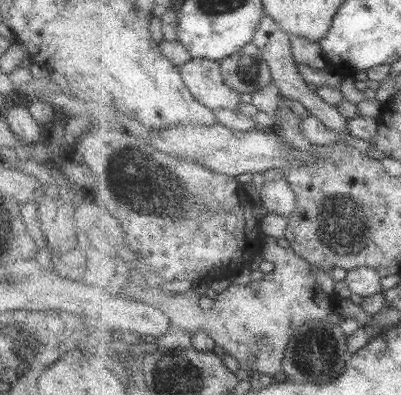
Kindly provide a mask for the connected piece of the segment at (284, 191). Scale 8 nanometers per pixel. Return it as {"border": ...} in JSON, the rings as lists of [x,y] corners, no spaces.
{"border":[[[265,181],[259,192],[262,205],[268,213],[290,217],[297,210],[297,198],[288,181]]]}

